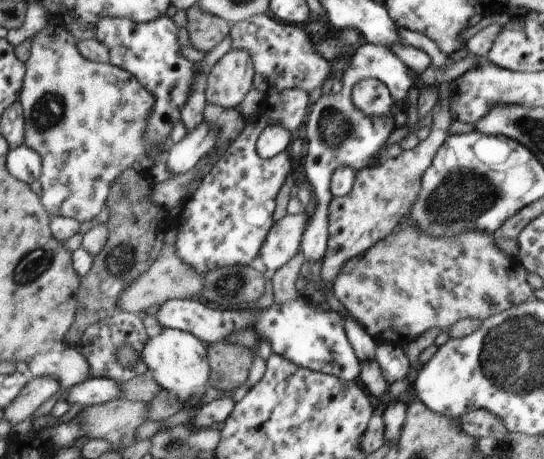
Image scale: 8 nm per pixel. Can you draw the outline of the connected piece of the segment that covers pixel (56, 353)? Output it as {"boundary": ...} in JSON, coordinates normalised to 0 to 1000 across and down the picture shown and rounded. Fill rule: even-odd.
{"boundary":[[[121,756],[74,769],[51,789],[51,813],[61,821],[114,826],[116,850],[165,826],[164,795],[142,756]]]}

